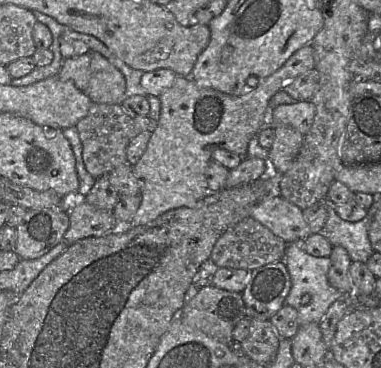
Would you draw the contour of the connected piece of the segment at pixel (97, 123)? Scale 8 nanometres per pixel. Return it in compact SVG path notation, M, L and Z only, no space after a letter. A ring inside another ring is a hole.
M93 103L88 114L75 125L82 142L82 158L87 172L98 178L107 176L120 165L129 164L126 157L129 142L141 132L152 131L154 127L154 122L148 117L130 115L120 105Z

